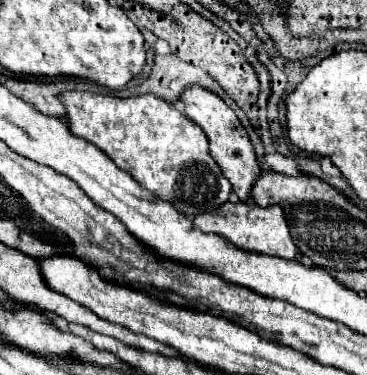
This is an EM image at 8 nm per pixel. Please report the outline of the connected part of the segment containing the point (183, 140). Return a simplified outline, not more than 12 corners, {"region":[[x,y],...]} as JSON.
{"region":[[62,92],[68,130],[184,214],[232,188],[152,94]]}

